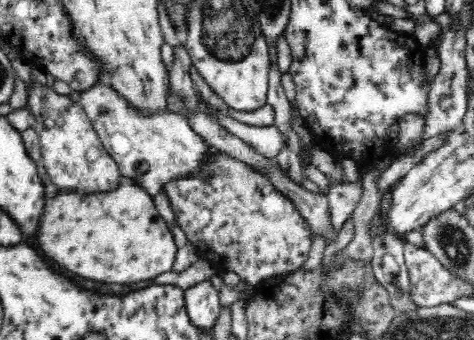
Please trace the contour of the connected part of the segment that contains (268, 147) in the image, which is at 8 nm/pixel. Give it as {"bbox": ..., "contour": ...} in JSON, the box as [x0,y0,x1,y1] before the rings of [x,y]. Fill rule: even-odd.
{"bbox":[213,111,283,158],"contour":[[[213,111],[215,119],[233,135],[240,137],[245,143],[257,148],[263,156],[275,158],[283,145],[283,137],[279,130],[271,126],[254,126],[239,122],[228,116],[226,111]]]}

